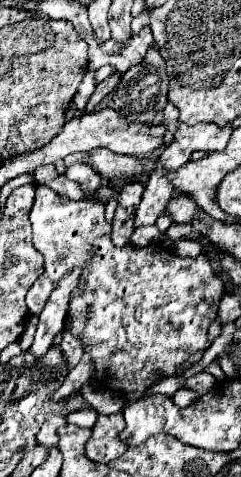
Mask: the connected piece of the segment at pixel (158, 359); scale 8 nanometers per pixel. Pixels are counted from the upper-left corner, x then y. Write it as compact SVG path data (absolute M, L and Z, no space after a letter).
M36 187L36 201L34 201L34 207L30 211L30 223L32 223L32 231L34 231L34 247L36 251L42 253L44 257L44 273L34 281L34 285L30 287L28 295L26 295L26 303L28 303L28 309L32 315L38 315L40 309L44 309L44 301L48 301L48 293L52 293L52 285L56 285L56 281L68 271L72 269L72 265L84 265L84 277L80 279L80 289L76 289L76 293L72 293L72 305L70 305L70 311L68 311L68 321L72 321L72 333L78 335L84 343L84 349L92 355L92 361L94 361L94 377L108 389L114 389L118 393L124 393L130 401L140 397L148 387L152 387L156 383L156 375L158 373L164 373L166 377L172 377L176 375L176 369L188 361L190 355L194 355L198 349L202 349L208 341L208 327L210 323L214 321L216 317L216 311L218 311L218 303L224 295L224 281L212 271L212 265L210 261L206 259L206 255L200 255L196 259L190 259L190 257L178 257L174 255L172 251L166 251L162 249L160 245L148 245L148 247L130 247L130 245L124 245L122 249L114 247L112 239L110 239L110 223L104 219L104 205L98 203L98 201L72 201L68 197L60 197L56 191L52 191L50 187Z

